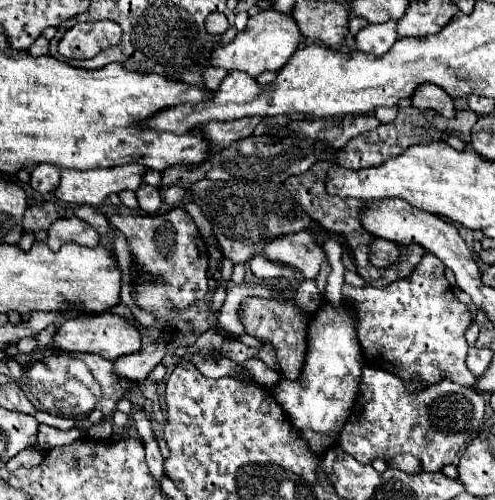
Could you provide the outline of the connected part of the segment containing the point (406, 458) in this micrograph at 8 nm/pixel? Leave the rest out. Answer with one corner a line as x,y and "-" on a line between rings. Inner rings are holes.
398,455
398,457
394,457
394,461
390,461
390,465
392,467
398,467
398,469
402,469
402,471
406,471
406,473
414,473
414,471
420,471
420,463
418,463
418,459
416,457
412,457
412,455

